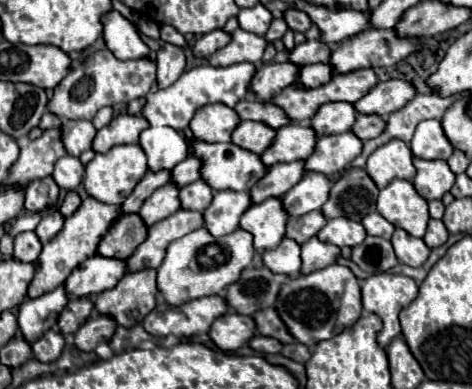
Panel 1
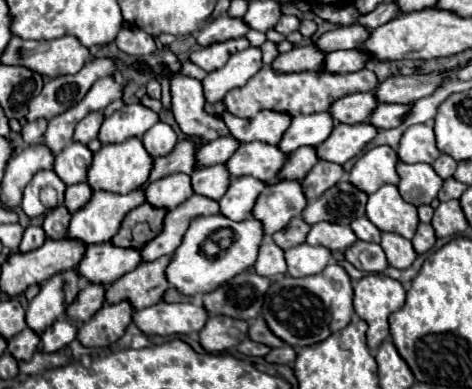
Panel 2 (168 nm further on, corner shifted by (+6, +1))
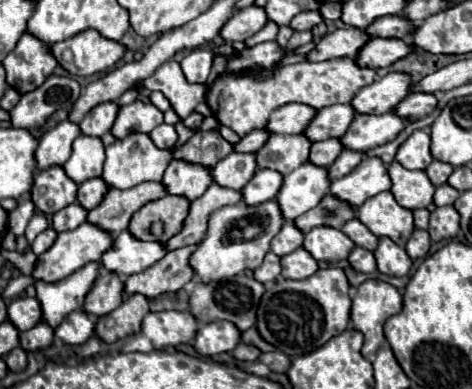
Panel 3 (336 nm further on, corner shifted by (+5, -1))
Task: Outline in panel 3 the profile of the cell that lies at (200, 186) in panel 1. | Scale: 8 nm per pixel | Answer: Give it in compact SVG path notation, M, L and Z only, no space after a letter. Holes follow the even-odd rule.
M232 152L232 154L228 154L226 158L222 158L212 168L214 182L220 184L220 186L242 190L258 170L258 164L256 164L254 156L256 156L254 152L250 152L250 154Z

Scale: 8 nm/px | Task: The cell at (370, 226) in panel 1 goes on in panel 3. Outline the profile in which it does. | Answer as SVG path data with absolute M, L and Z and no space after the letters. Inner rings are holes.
M358 218L354 220L348 220L344 226L342 226L342 232L360 248L366 248L370 252L376 250L378 246L378 236L374 236Z

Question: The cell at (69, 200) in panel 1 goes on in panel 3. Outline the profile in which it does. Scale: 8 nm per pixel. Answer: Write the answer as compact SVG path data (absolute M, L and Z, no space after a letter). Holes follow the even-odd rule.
M102 178L86 180L78 188L78 204L82 204L88 210L96 208L102 202L102 198L106 196L106 192L108 192L108 184Z

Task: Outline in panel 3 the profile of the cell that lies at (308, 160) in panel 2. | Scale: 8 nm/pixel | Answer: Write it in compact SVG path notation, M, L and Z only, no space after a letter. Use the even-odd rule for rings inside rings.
M330 138L322 142L314 142L310 148L310 162L316 166L330 166L342 152L340 138Z

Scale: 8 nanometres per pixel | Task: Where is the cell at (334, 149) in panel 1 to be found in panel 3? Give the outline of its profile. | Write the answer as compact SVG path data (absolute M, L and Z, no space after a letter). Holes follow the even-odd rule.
M386 112L382 116L356 114L348 132L342 136L342 144L348 150L368 152L374 146L394 140L404 130L404 126L406 120L394 112Z

